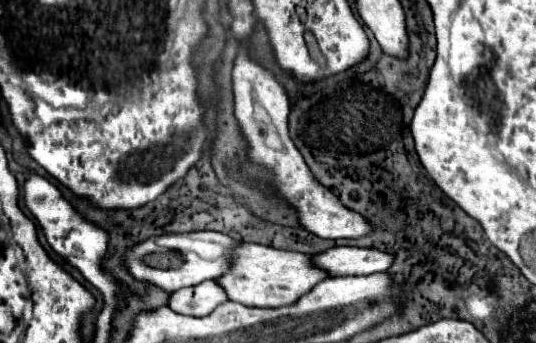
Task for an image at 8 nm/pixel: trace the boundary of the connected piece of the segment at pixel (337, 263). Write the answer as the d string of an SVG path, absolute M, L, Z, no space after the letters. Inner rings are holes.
M339 246L317 254L315 260L333 276L367 276L373 272L389 270L393 264L393 254L373 248Z

